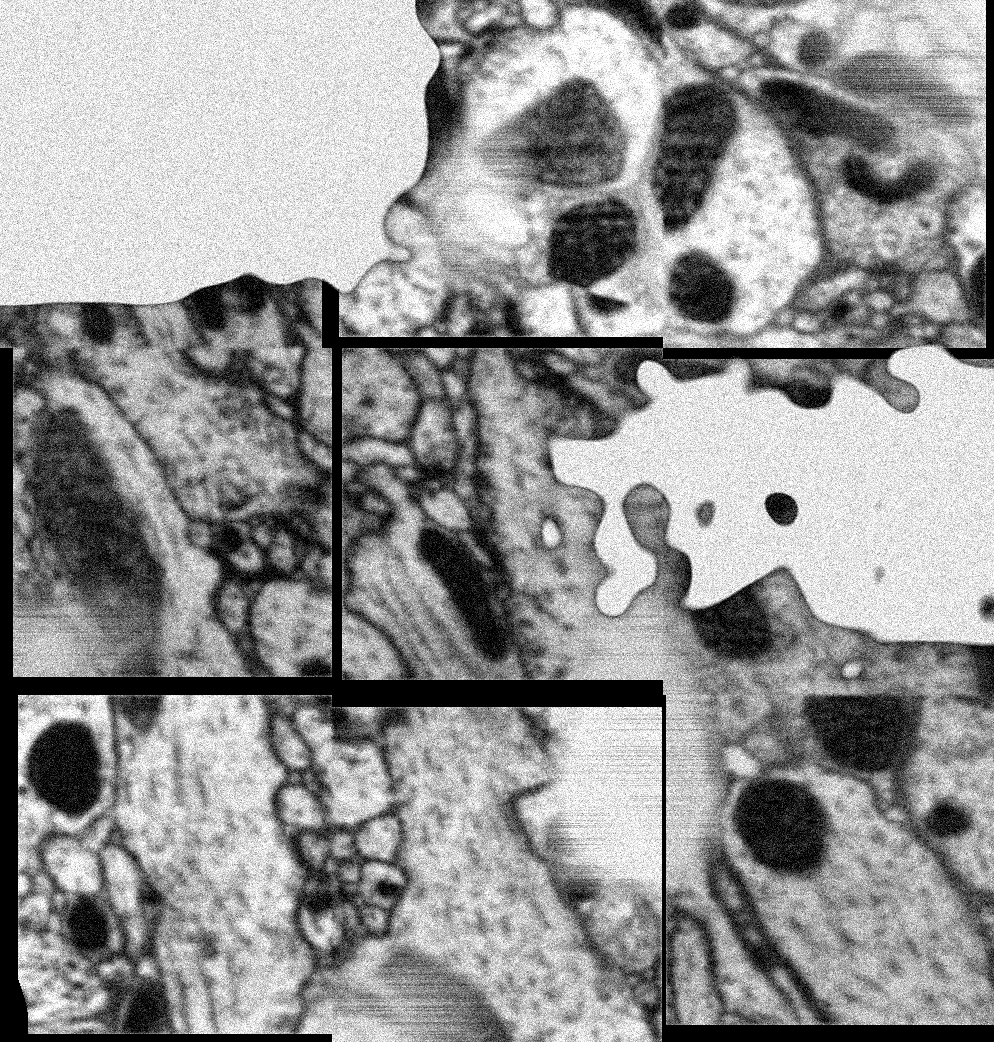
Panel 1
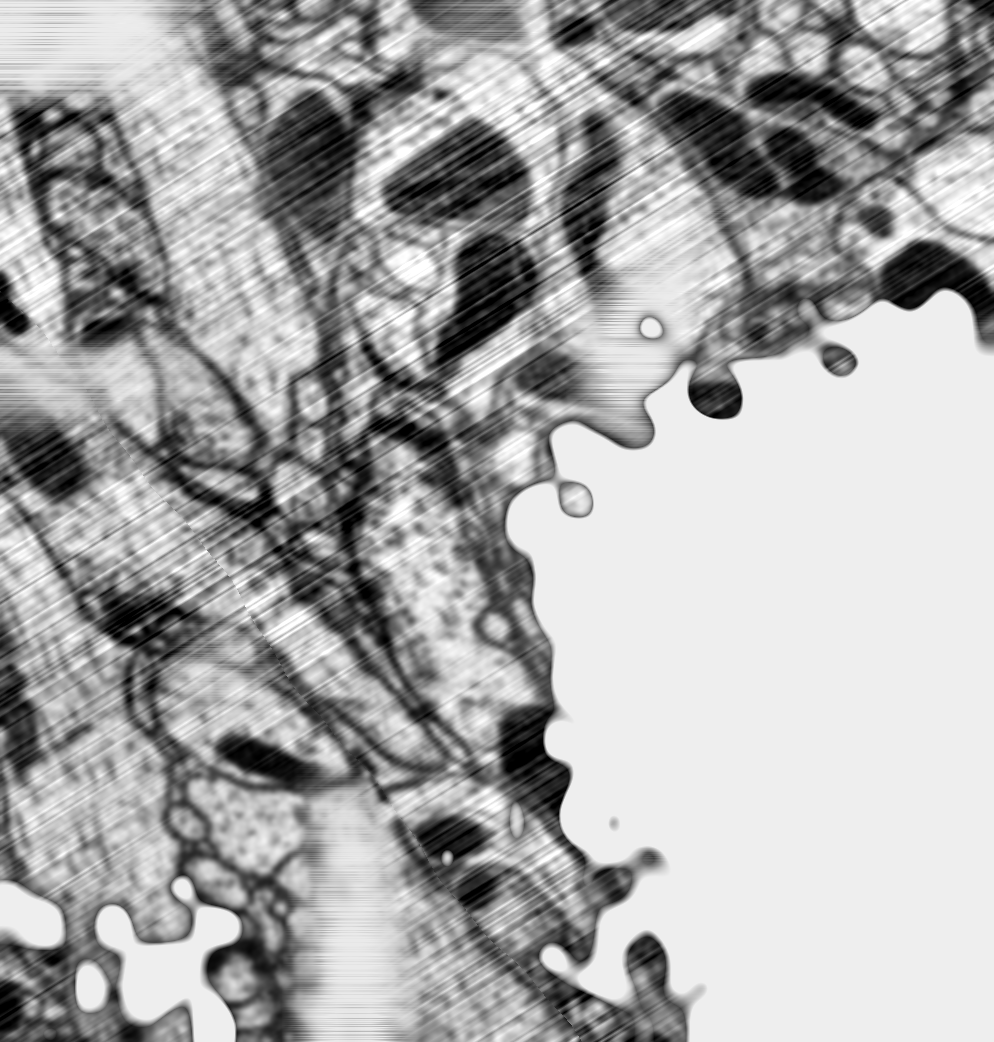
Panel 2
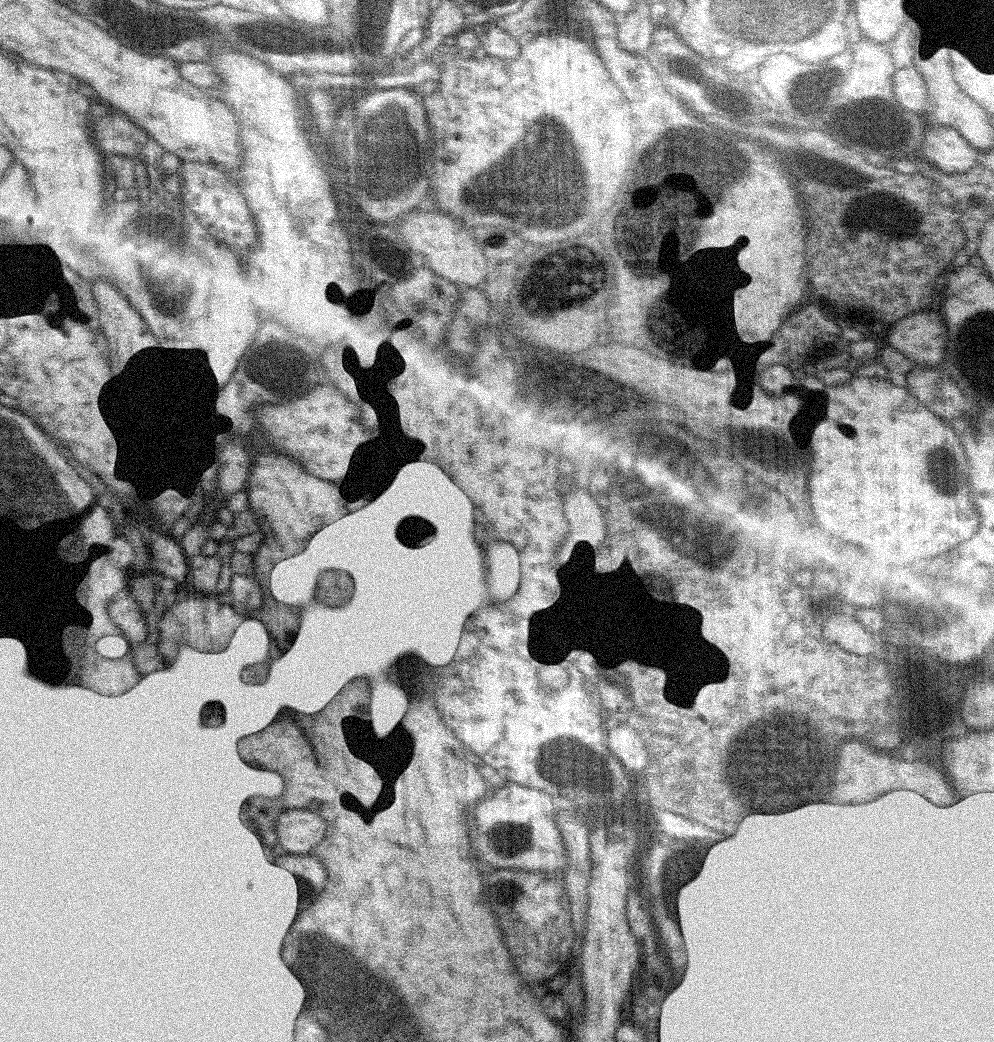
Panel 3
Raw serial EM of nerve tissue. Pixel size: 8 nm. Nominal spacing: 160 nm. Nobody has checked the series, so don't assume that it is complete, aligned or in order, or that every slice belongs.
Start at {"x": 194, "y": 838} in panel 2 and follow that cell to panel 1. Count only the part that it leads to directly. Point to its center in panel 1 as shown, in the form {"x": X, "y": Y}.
{"x": 290, "y": 749}

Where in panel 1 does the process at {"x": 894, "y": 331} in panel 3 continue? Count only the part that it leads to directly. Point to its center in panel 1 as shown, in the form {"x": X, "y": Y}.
{"x": 936, "y": 296}

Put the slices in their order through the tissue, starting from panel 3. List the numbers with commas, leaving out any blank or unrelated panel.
3, 1, 2

